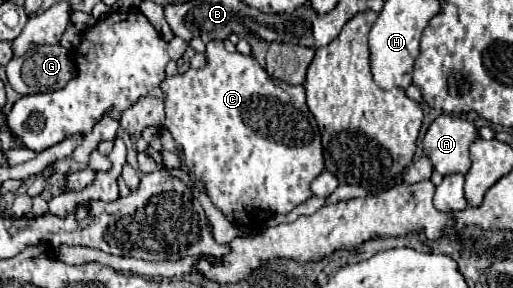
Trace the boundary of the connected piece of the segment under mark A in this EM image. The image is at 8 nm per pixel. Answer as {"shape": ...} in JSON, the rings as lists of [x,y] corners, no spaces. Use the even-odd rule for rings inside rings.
{"shape":[[[439,115],[423,137],[423,151],[431,159],[433,169],[443,177],[467,173],[471,167],[469,145],[475,139],[477,129],[473,123],[451,115]]]}

